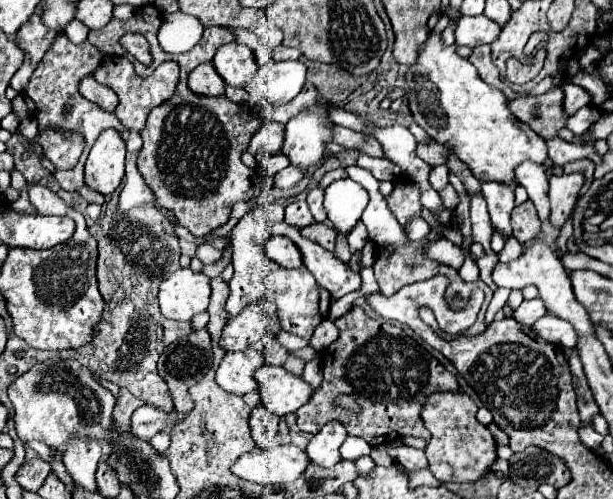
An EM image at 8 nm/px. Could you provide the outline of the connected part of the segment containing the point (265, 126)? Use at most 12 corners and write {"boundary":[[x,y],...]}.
{"boundary":[[274,119],[262,123],[248,153],[272,155],[282,149],[284,125]]}

